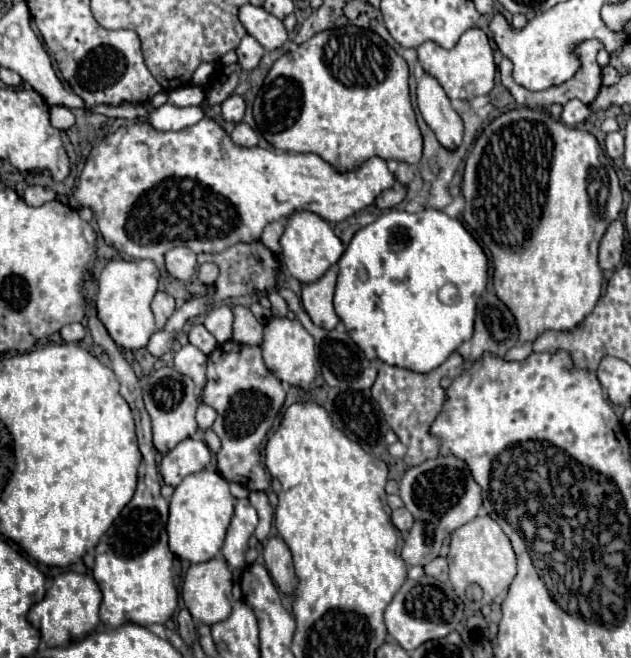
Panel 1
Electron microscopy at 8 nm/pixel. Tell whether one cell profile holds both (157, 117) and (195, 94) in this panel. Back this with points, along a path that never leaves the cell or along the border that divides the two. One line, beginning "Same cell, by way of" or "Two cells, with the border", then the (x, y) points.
Two cells, with the border (168, 101), (180, 107), (203, 106)

